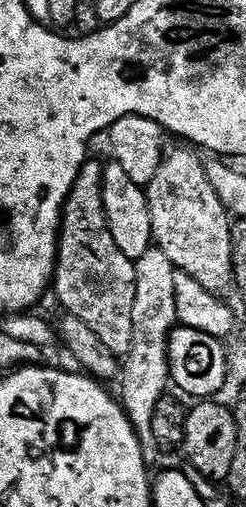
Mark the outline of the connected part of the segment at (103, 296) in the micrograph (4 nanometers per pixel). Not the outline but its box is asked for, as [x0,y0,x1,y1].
[53,160,137,356]

